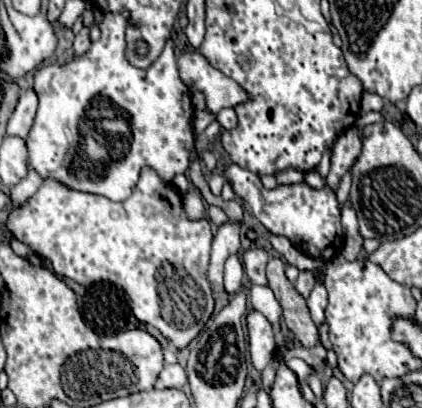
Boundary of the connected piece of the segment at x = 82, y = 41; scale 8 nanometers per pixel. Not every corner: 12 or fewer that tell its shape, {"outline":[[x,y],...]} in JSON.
{"outline":[[83,26],[75,36],[73,48],[81,56],[89,46],[89,30],[91,26]]}

